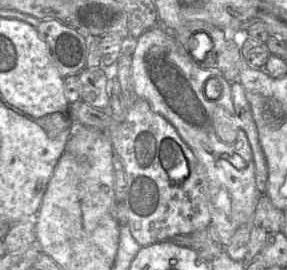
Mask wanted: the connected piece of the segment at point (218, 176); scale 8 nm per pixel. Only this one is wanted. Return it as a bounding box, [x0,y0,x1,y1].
[131,27,265,247]

